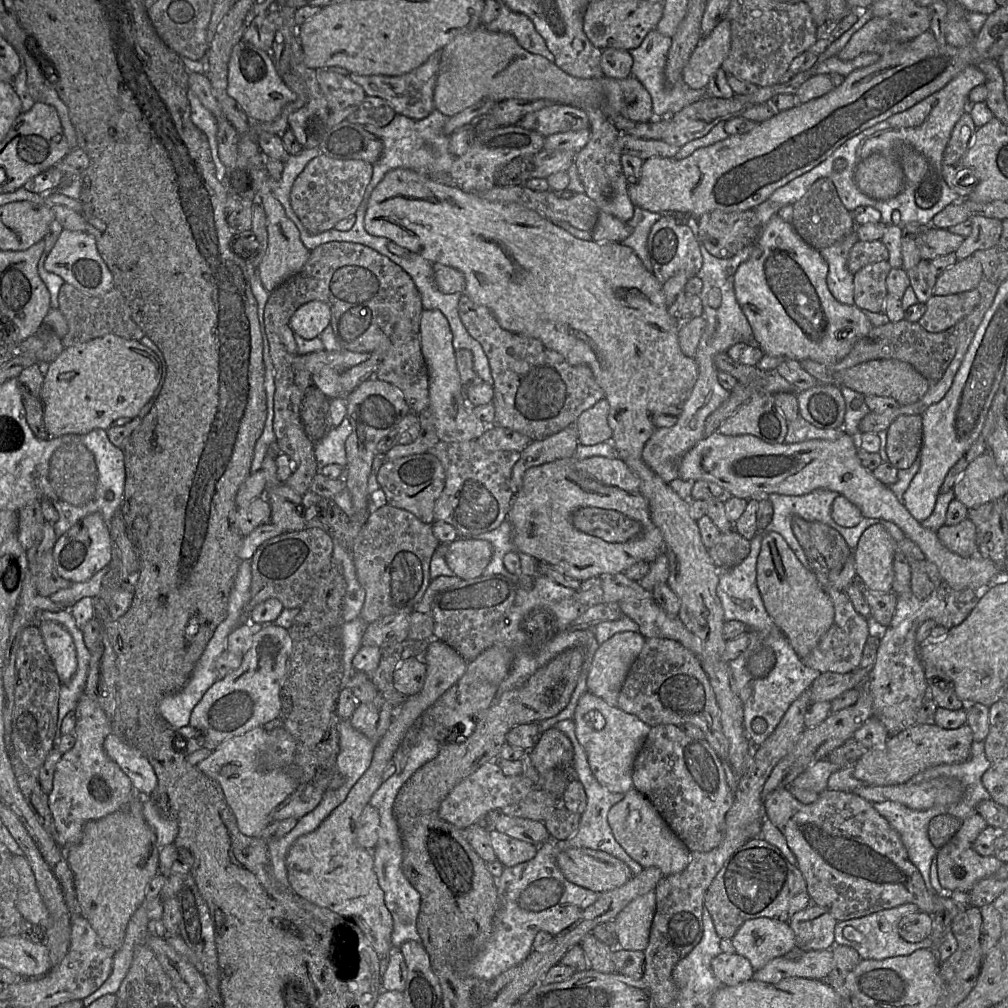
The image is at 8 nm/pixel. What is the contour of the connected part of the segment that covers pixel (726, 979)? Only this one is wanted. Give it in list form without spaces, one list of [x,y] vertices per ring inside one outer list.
[[[724,952],[711,961],[711,969],[724,986],[735,986],[751,980],[755,971],[750,961],[744,956]]]

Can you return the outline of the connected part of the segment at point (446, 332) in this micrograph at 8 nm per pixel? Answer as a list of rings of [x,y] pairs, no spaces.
[[[437,309],[423,310],[420,319],[421,351],[427,367],[429,378],[429,409],[434,418],[437,437],[444,442],[468,442],[479,438],[490,425],[480,421],[472,412],[472,406],[467,402],[462,389],[460,375],[456,365],[455,353],[452,344],[452,333],[448,320]]]

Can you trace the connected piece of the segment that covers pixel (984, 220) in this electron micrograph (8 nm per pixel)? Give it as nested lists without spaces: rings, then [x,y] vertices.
[[[974,216],[969,220],[972,231],[955,252],[958,261],[972,256],[976,251],[992,248],[1001,236],[1002,222],[1000,220],[984,216]]]

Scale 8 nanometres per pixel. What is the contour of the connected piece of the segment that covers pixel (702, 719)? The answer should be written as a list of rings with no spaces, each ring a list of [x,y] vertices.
[[[645,638],[644,646],[633,662],[620,690],[617,708],[635,715],[650,727],[661,724],[673,724],[679,727],[686,723],[693,724],[705,733],[706,740],[721,761],[728,759],[729,745],[722,729],[720,709],[710,681],[699,658],[677,641],[666,638]]]

